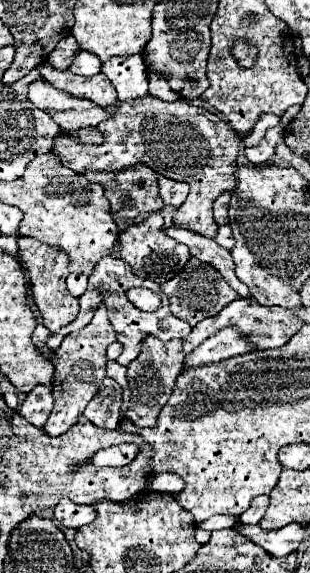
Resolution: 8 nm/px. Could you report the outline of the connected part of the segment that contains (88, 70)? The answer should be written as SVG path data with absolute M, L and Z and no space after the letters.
M81 51L81 53L77 53L77 57L75 57L75 61L73 61L73 65L69 69L73 73L77 73L77 75L93 77L93 75L97 75L101 71L101 61L93 53Z

